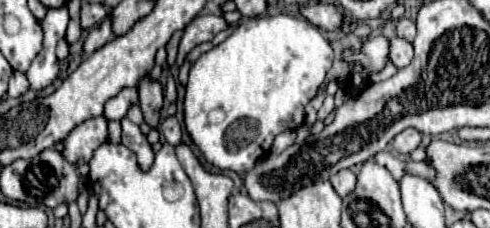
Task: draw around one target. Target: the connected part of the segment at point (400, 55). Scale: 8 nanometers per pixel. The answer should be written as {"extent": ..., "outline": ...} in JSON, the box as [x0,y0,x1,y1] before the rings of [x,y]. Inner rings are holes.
{"extent":[390,38,414,68],"outline":[[[392,38],[390,40],[390,62],[396,66],[396,68],[404,68],[412,62],[412,56],[414,56],[414,48],[408,40],[404,38]]]}

